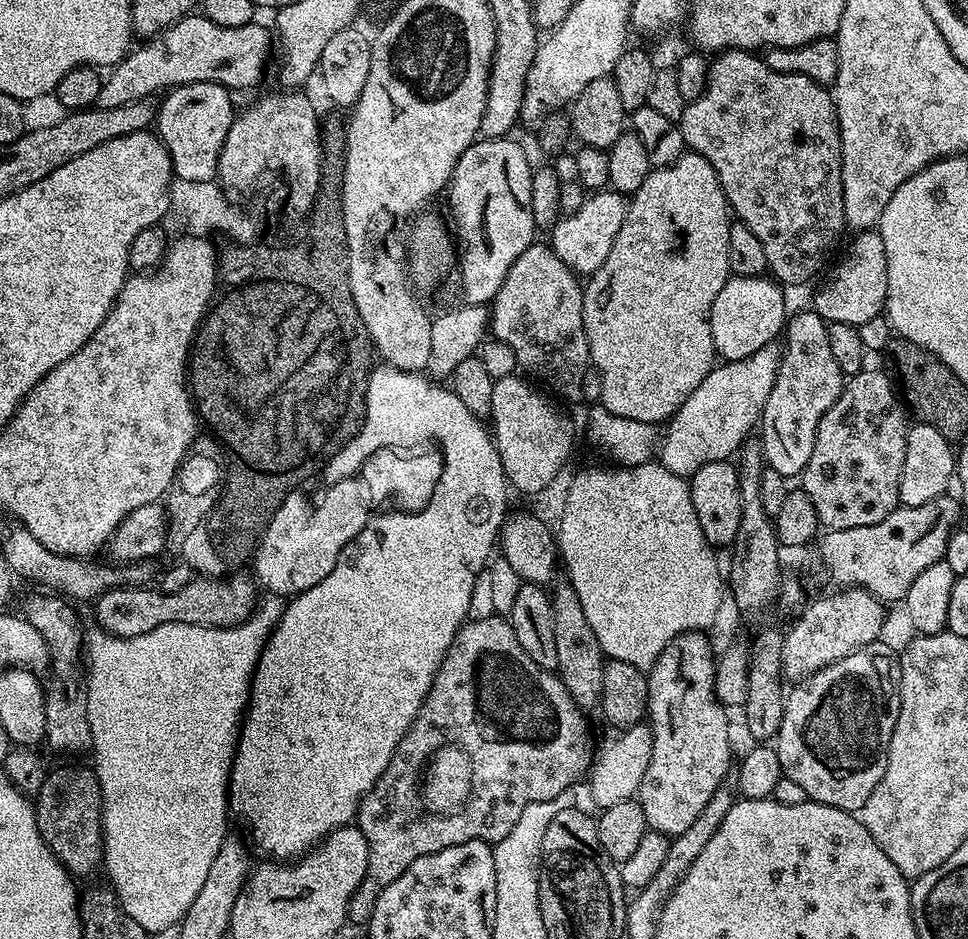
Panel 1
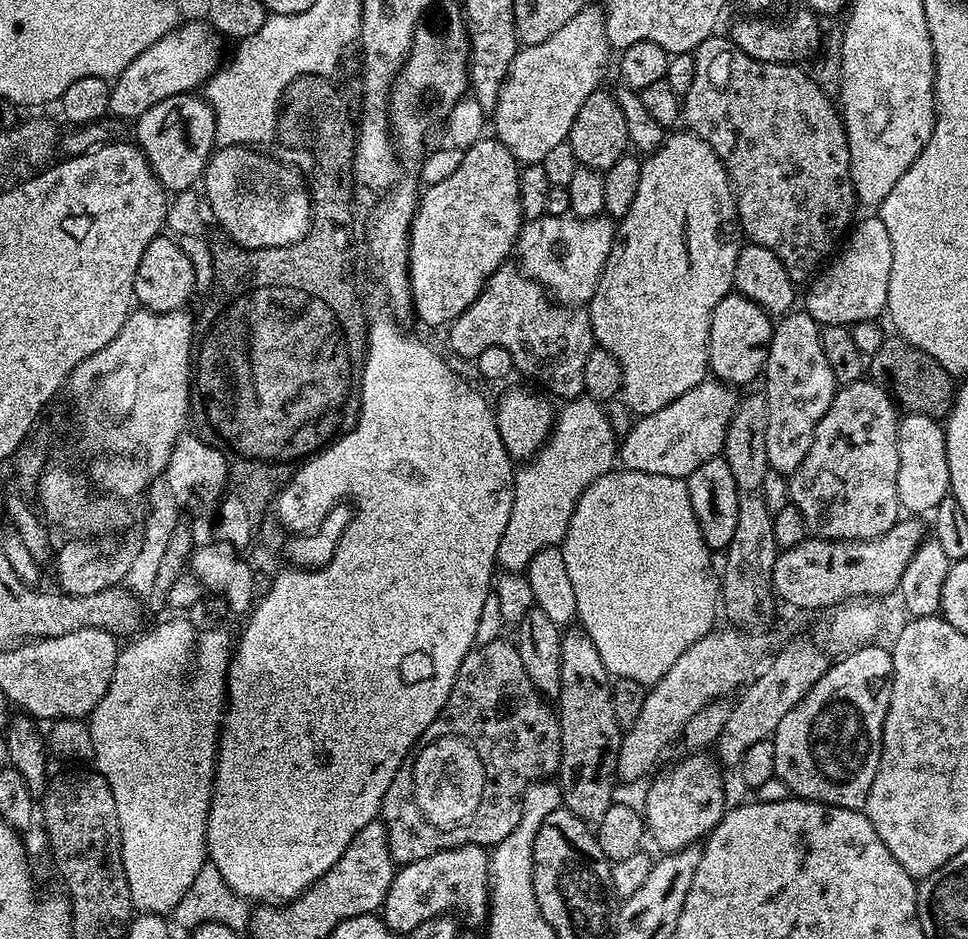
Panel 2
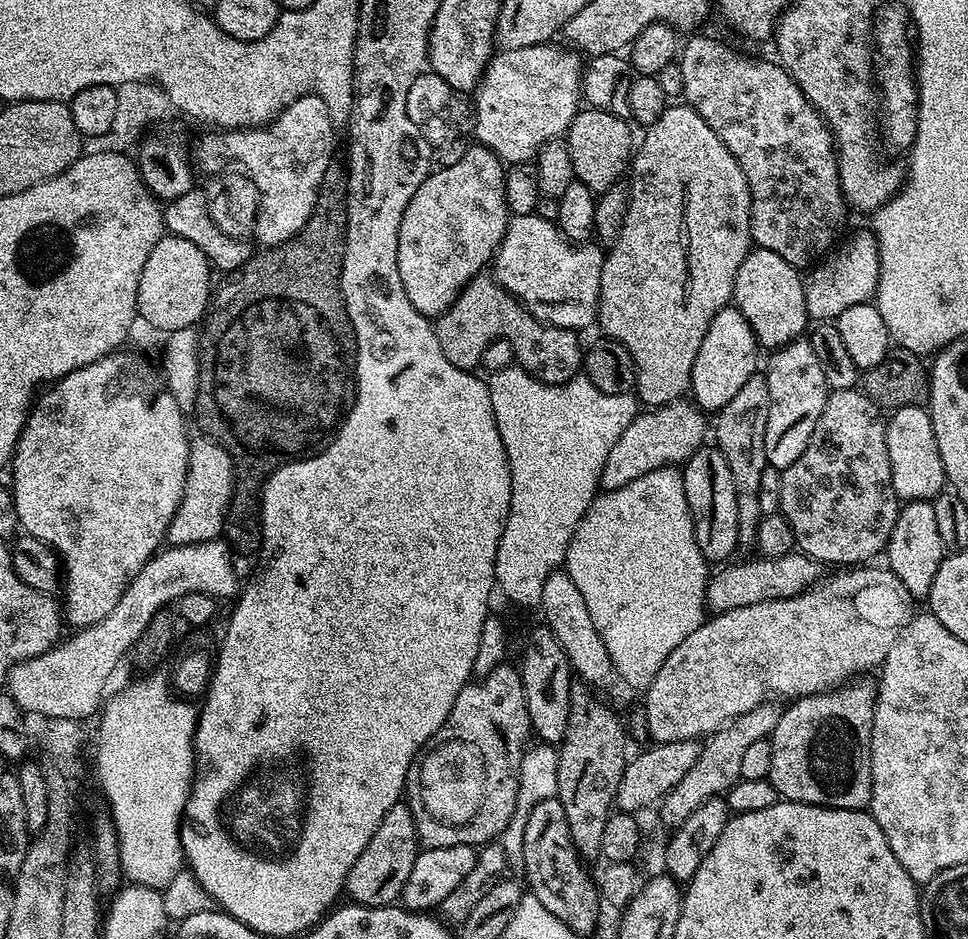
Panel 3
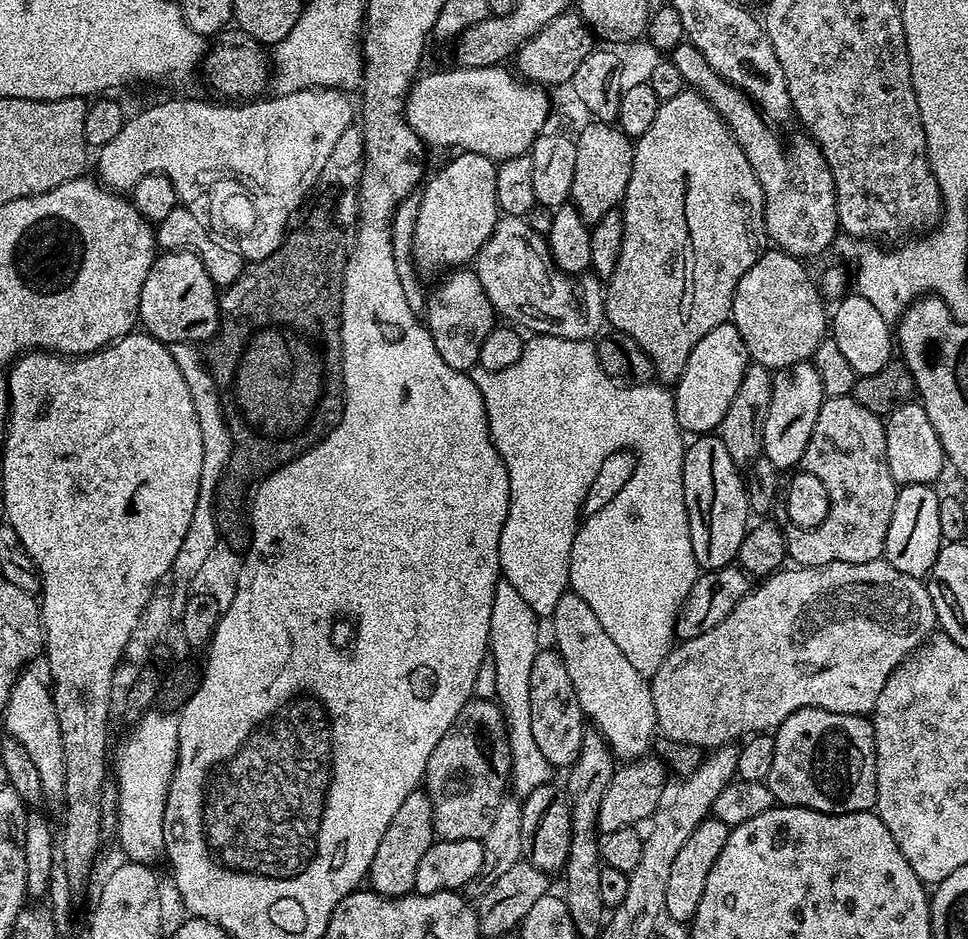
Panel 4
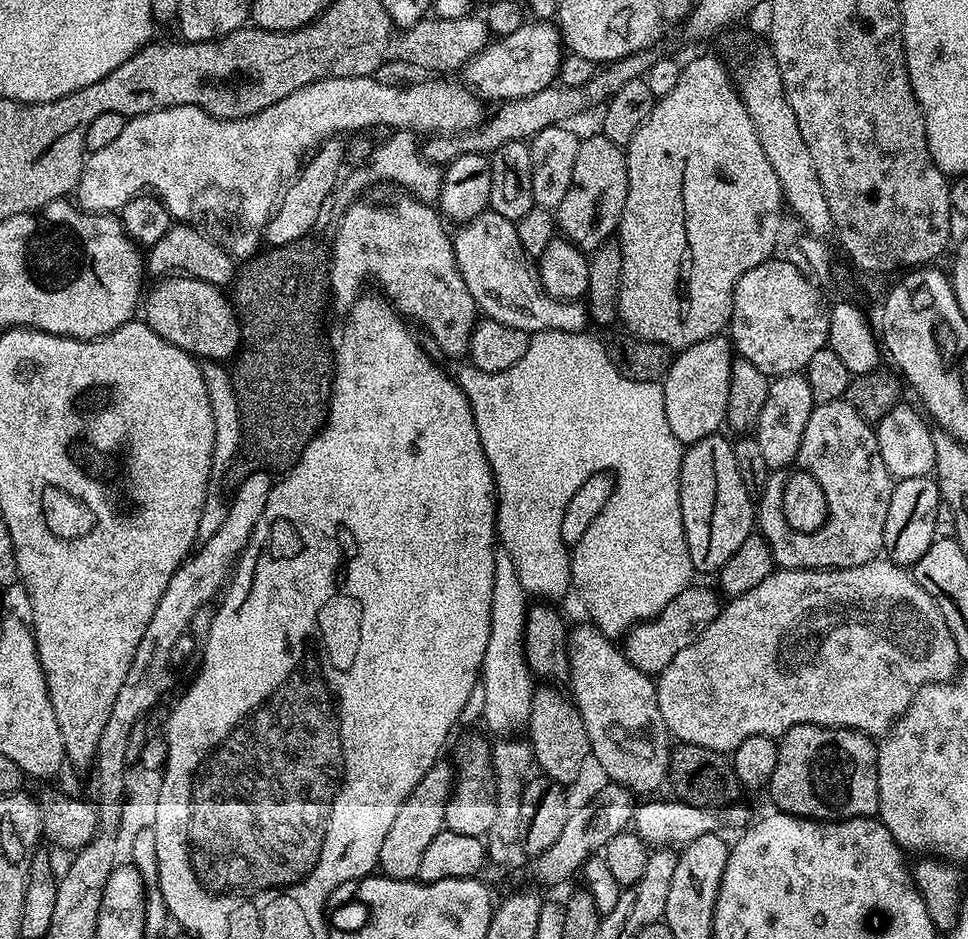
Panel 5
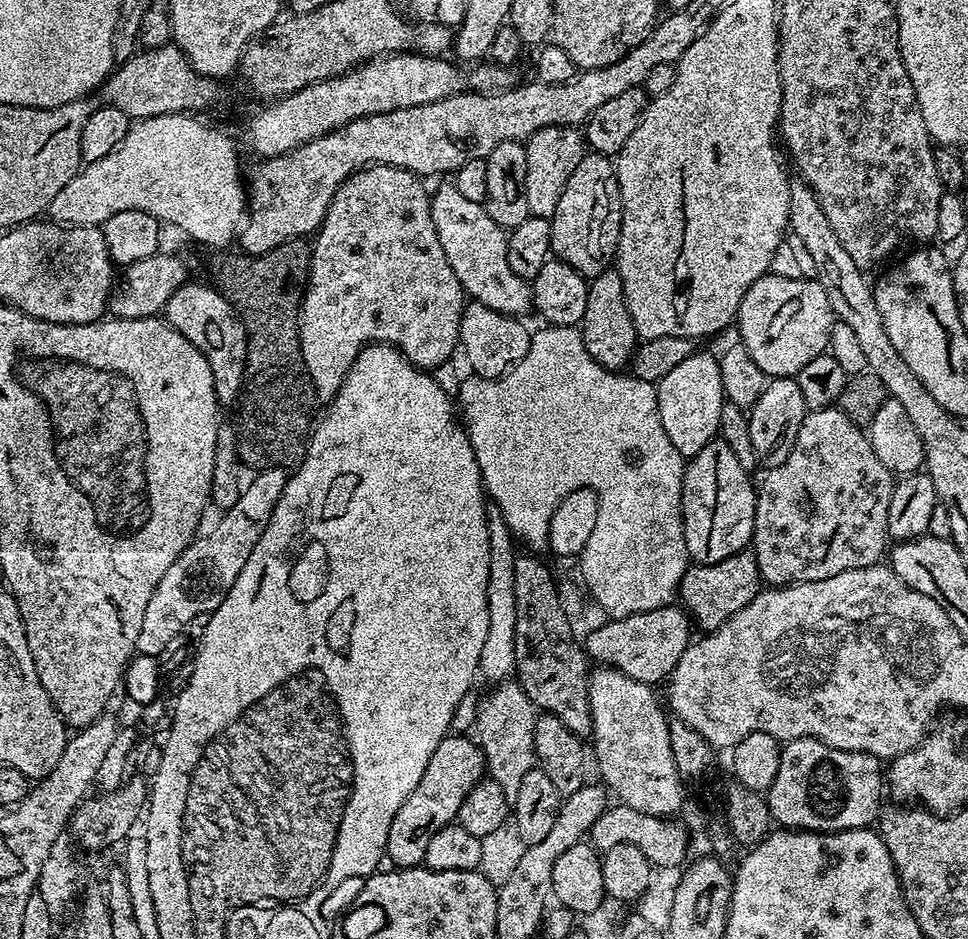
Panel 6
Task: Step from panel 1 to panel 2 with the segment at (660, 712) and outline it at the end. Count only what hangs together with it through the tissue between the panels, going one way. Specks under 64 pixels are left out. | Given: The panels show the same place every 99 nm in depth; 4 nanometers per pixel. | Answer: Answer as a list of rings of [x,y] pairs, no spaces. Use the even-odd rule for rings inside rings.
[[[688,754],[685,760],[680,760],[669,772],[664,772],[648,788],[648,797],[642,803],[642,815],[646,825],[647,835],[661,849],[661,853],[677,852],[686,846],[703,841],[708,833],[713,832],[718,822],[724,817],[724,780],[720,777],[721,765],[708,754]]]

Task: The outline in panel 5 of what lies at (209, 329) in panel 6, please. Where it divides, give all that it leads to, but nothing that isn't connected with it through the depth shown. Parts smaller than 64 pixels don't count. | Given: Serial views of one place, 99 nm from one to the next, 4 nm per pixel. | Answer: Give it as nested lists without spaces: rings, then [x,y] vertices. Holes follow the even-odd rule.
[[[174,275],[163,277],[144,300],[142,316],[144,322],[150,326],[159,337],[164,338],[172,345],[178,346],[202,360],[210,362],[229,361],[240,347],[240,323],[236,320],[235,308],[229,297],[213,284],[202,282],[191,276]]]

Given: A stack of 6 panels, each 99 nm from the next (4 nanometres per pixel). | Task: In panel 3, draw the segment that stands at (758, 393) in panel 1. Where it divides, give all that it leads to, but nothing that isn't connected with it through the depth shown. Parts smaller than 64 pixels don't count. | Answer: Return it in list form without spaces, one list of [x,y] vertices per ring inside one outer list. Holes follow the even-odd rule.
[[[684,403],[664,404],[661,408],[641,411],[633,418],[611,447],[602,467],[600,488],[603,491],[618,490],[655,468],[683,465],[702,447],[705,443],[704,431],[710,428],[709,421],[708,424],[704,421],[705,413],[695,403]]]

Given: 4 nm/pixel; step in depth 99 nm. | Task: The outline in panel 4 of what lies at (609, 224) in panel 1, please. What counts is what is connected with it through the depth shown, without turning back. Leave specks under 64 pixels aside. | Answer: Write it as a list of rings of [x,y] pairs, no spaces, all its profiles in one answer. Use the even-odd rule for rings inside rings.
[[[501,215],[497,219],[490,238],[476,255],[474,271],[486,298],[490,298],[497,317],[506,319],[521,329],[529,328],[529,333],[541,336],[557,336],[564,339],[592,340],[600,327],[605,327],[604,314],[605,285],[601,277],[595,274],[569,274],[557,268],[552,256],[548,253],[548,241],[543,235],[535,232],[523,216]]]

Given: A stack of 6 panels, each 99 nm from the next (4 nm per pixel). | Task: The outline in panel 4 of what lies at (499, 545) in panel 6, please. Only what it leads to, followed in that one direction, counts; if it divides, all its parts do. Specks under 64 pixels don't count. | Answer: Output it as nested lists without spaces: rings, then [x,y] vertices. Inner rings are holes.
[[[503,578],[497,580],[494,586],[494,606],[490,606],[488,650],[494,660],[497,678],[495,701],[500,705],[500,711],[504,713],[504,725],[508,727],[508,745],[512,759],[510,784],[515,795],[520,798],[554,780],[553,766],[546,762],[542,750],[538,750],[530,727],[530,669],[534,667],[534,658],[542,647],[540,624],[541,617],[536,616],[529,602],[514,590],[510,582]]]

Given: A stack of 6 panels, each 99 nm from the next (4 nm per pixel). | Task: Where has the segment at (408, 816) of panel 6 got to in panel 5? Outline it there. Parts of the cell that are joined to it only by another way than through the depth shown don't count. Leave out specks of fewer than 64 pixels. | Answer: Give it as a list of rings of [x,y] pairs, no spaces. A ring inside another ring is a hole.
[[[437,762],[434,766],[430,766],[430,770],[426,770],[426,774],[422,774],[422,782],[418,782],[410,798],[402,802],[402,810],[398,810],[398,818],[394,818],[386,838],[382,838],[378,868],[383,875],[399,880],[417,879],[422,853],[425,852],[426,846],[434,842],[438,833],[445,831],[444,819],[448,796],[452,792],[454,783],[454,768],[451,763],[450,765],[444,763]]]

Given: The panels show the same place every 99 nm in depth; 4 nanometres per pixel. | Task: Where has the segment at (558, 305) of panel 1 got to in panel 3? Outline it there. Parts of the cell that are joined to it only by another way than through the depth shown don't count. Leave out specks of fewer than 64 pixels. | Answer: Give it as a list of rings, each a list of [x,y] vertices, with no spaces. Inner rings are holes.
[[[492,274],[474,277],[455,302],[442,315],[435,317],[434,327],[442,354],[459,368],[475,369],[482,358],[482,350],[495,340],[510,342],[516,355],[515,363],[546,384],[566,383],[582,368],[582,345],[576,337],[579,335],[573,329],[543,324],[531,316]]]

